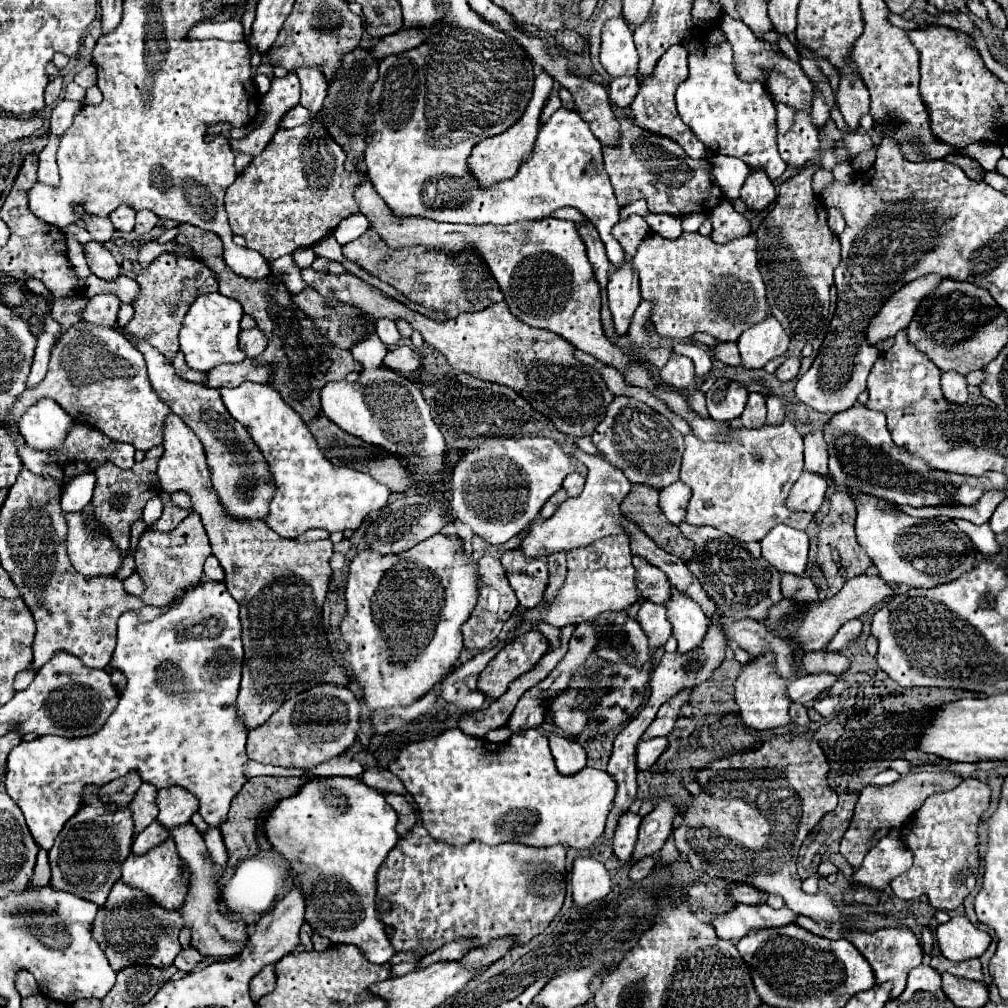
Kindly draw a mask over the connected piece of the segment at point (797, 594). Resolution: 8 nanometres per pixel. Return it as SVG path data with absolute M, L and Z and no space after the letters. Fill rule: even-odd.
M783 574L781 590L783 590L783 596L797 598L797 602L803 602L803 604L817 600L817 588L815 588L815 584L813 584L813 580L809 576Z

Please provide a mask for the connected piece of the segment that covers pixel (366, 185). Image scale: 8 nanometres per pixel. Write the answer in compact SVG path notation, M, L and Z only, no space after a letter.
M365 180L357 188L357 202L359 202L359 210L369 218L371 228L379 232L379 236L385 240L389 248L401 250L409 246L425 246L425 248L443 250L447 254L459 254L463 250L477 252L485 260L487 268L493 272L493 278L497 280L501 292L505 294L505 302L509 304L509 310L515 318L519 318L521 322L533 328L545 328L559 334L561 338L575 344L583 352L621 370L629 384L655 392L673 412L677 412L691 424L693 434L697 434L697 438L709 440L713 432L719 426L723 426L723 422L715 422L713 418L701 418L695 412L691 412L681 392L675 392L671 388L665 390L665 386L655 384L655 380L651 380L651 374L643 366L629 364L627 352L619 350L605 338L599 318L601 292L593 276L593 268L587 260L585 244L577 232L575 222L559 220L559 218L543 218L531 222L529 220L513 222L507 226L497 226L497 224L471 226L471 224L445 224L445 222L423 220L423 218L399 218L393 216L393 212L389 212L389 206L377 196L369 180Z

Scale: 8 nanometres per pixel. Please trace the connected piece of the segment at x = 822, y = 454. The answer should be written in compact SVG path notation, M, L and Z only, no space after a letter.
M821 430L809 432L803 436L805 440L805 470L829 476L827 468L827 444Z

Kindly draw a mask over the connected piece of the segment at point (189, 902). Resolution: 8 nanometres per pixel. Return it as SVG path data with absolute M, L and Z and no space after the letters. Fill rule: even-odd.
M185 824L171 830L171 836L177 844L177 852L181 860L187 864L191 878L187 886L187 896L181 906L181 918L183 926L191 930L191 946L197 948L205 958L213 958L219 962L227 962L235 956L239 956L245 950L245 944L249 940L247 936L247 922L245 920L231 920L221 910L223 898L219 892L219 884L215 882L215 864L209 856L209 850L203 842L203 836L197 832L193 824Z

